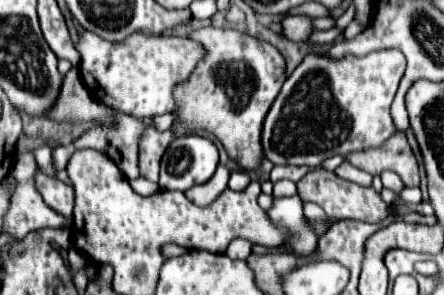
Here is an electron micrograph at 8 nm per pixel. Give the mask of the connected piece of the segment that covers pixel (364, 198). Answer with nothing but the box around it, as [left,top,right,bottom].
[296,169,412,223]

